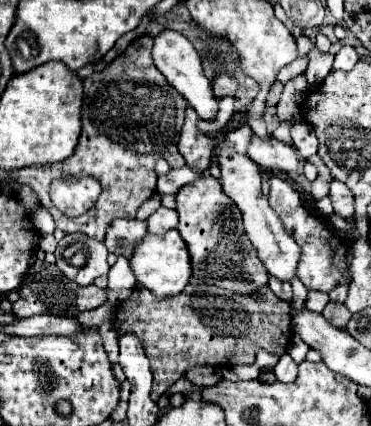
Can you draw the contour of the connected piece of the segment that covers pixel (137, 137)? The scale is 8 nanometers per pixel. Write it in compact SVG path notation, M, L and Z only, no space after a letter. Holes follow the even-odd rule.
M135 43L131 45L131 49L127 49L125 53L121 53L119 57L115 57L103 71L95 71L91 77L87 77L83 81L85 87L85 97L83 97L83 133L79 139L79 145L75 147L75 153L61 161L61 163L53 163L53 165L31 165L25 169L17 171L17 181L21 185L29 185L35 195L39 197L41 205L49 209L49 213L53 215L57 227L65 233L75 233L81 231L87 237L93 237L97 241L103 241L103 231L107 229L107 225L117 219L133 219L137 215L137 209L141 207L143 201L147 201L153 193L155 193L155 161L159 157L167 159L167 163L171 167L181 167L185 165L185 159L179 155L177 149L177 141L179 141L179 133L181 133L181 125L185 119L185 99L181 97L181 93L177 93L165 79L165 75L161 71L157 71L157 67L151 63L149 57L149 47L151 43L147 43L147 51L141 51L135 55ZM91 175L95 177L103 191L95 203L93 209L89 209L83 217L65 217L51 201L49 197L49 185L55 179L61 177L85 177Z

